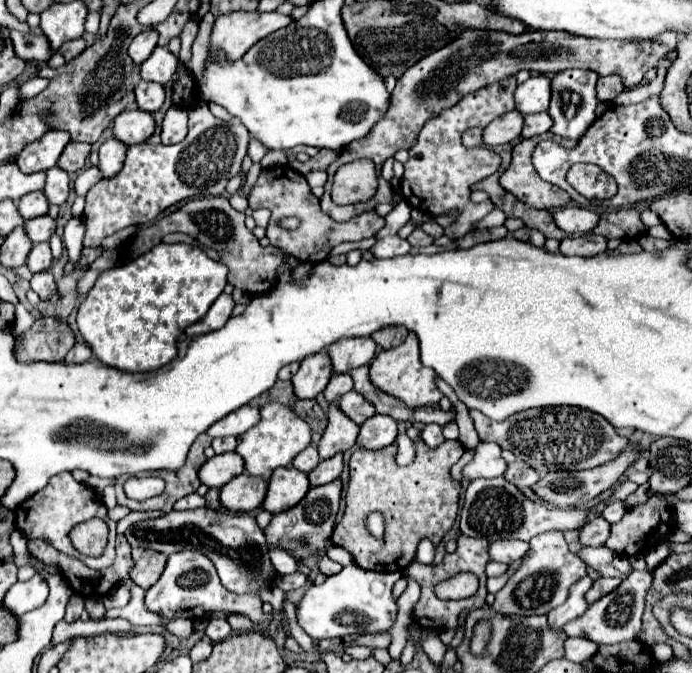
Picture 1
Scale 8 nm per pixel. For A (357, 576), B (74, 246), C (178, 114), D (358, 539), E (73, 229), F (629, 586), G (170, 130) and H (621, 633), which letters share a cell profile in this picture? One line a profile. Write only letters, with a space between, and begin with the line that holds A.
A
B E
C G
D
F H

